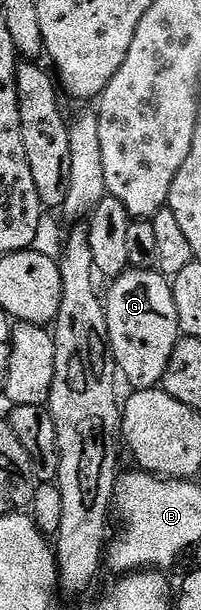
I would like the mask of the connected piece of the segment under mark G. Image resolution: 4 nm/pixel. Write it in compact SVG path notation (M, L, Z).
M131 268L123 275L114 277L110 284L111 289L105 292L109 342L111 343L111 353L115 356L115 363L122 379L124 376L132 384L130 387L135 390L162 385L163 375L169 366L169 358L181 339L177 302L175 301L172 281L158 270Z

